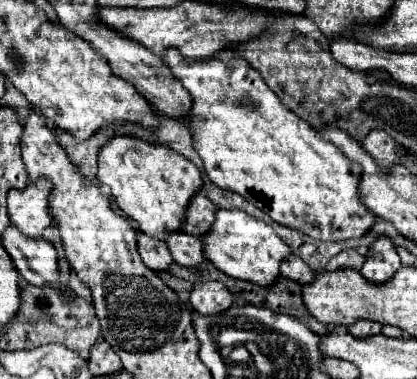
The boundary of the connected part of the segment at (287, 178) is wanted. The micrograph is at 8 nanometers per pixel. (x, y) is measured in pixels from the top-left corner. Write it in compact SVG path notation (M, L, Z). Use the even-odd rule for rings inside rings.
M166 48L160 58L194 98L194 108L190 108L190 116L186 116L186 120L194 150L202 158L212 184L238 192L264 210L274 222L296 228L316 240L338 242L358 238L374 226L374 214L358 200L360 164L350 162L334 144L322 140L310 124L294 116L294 112L290 112L268 88L262 76L258 76L258 72L254 72L254 68L250 68L250 64L246 64L240 56L234 56L230 64L224 60L192 62L178 54L178 48Z

